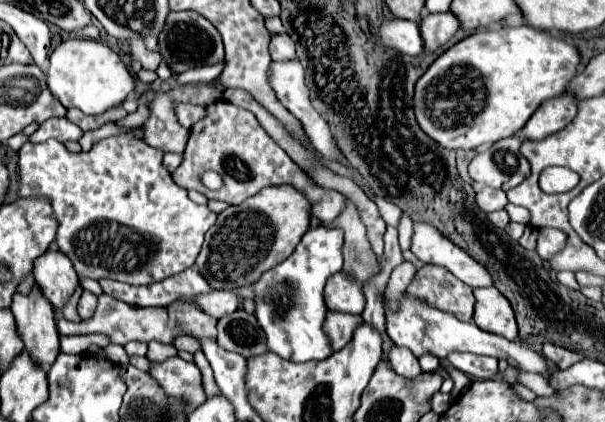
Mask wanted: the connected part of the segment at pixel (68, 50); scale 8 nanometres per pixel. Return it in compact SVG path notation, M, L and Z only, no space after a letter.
M69 39L55 47L47 71L47 85L65 109L79 109L85 115L101 115L103 111L121 105L135 89L133 77L115 51L101 41Z

